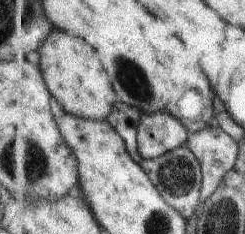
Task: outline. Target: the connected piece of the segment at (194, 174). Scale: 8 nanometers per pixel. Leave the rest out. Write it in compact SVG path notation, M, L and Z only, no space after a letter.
M188 146L167 152L156 158L145 157L143 167L152 175L161 195L171 207L177 208L186 218L199 213L203 198L203 168L199 156Z

